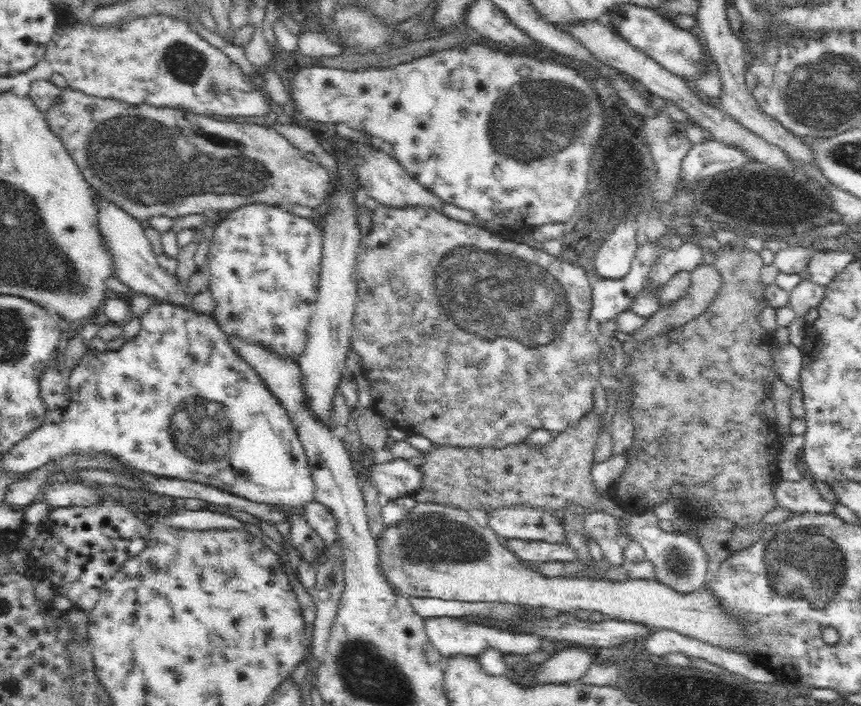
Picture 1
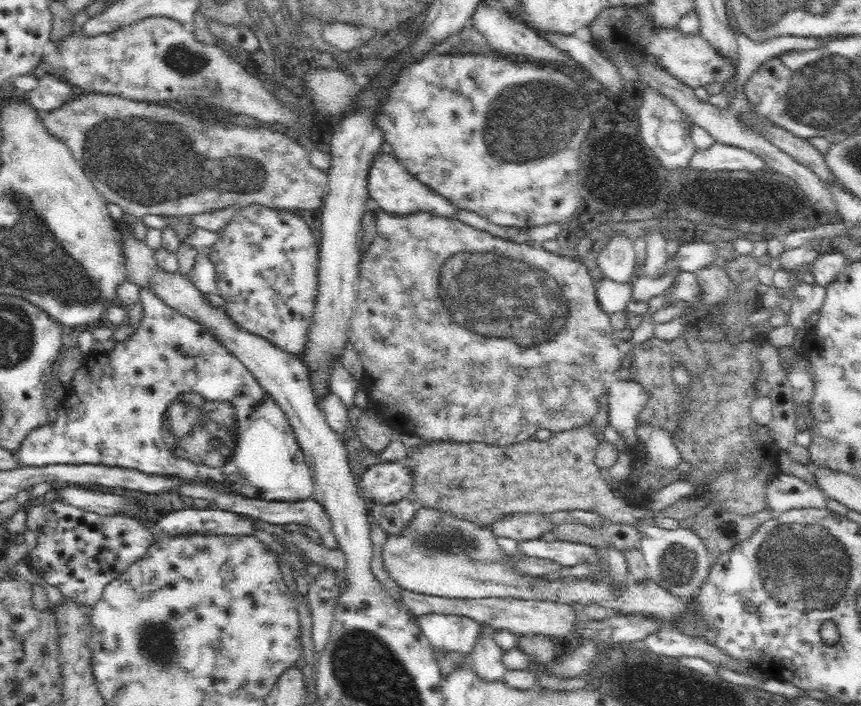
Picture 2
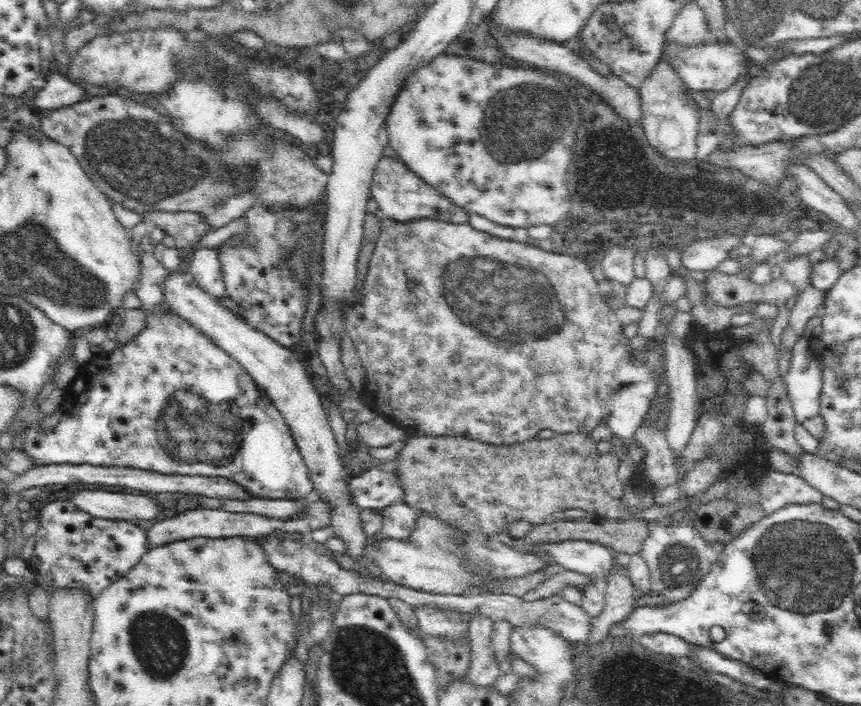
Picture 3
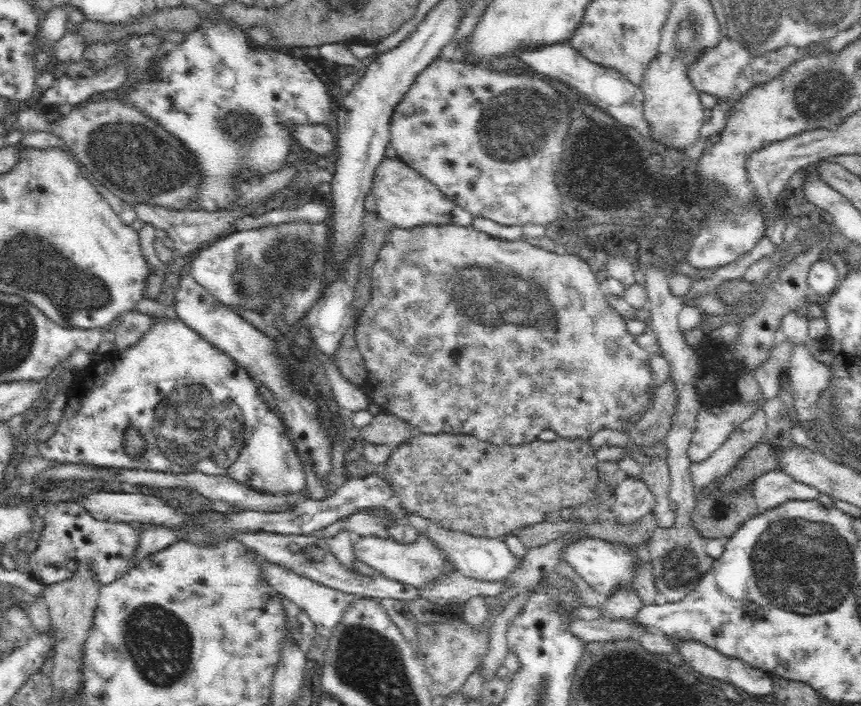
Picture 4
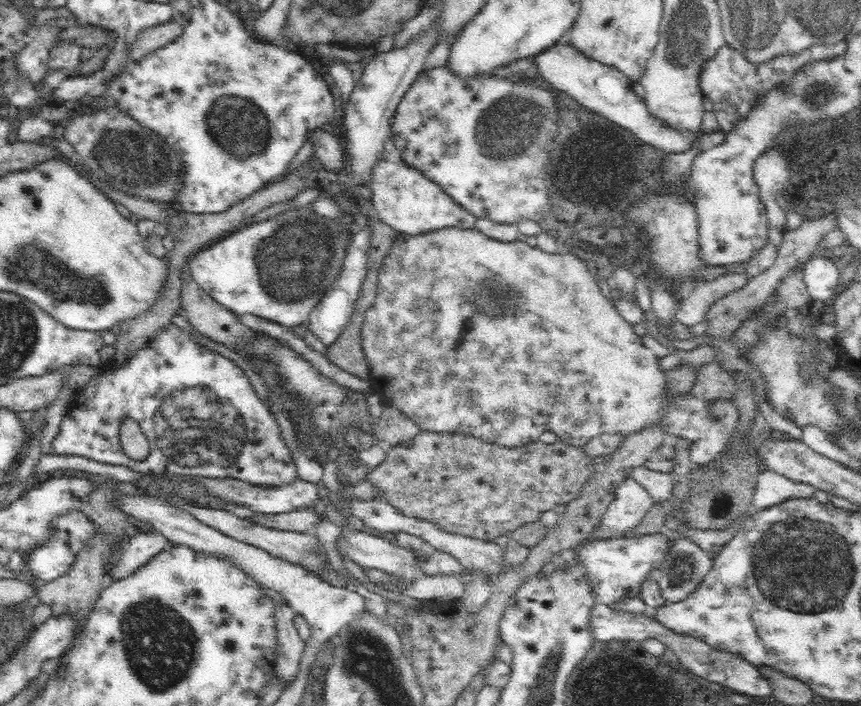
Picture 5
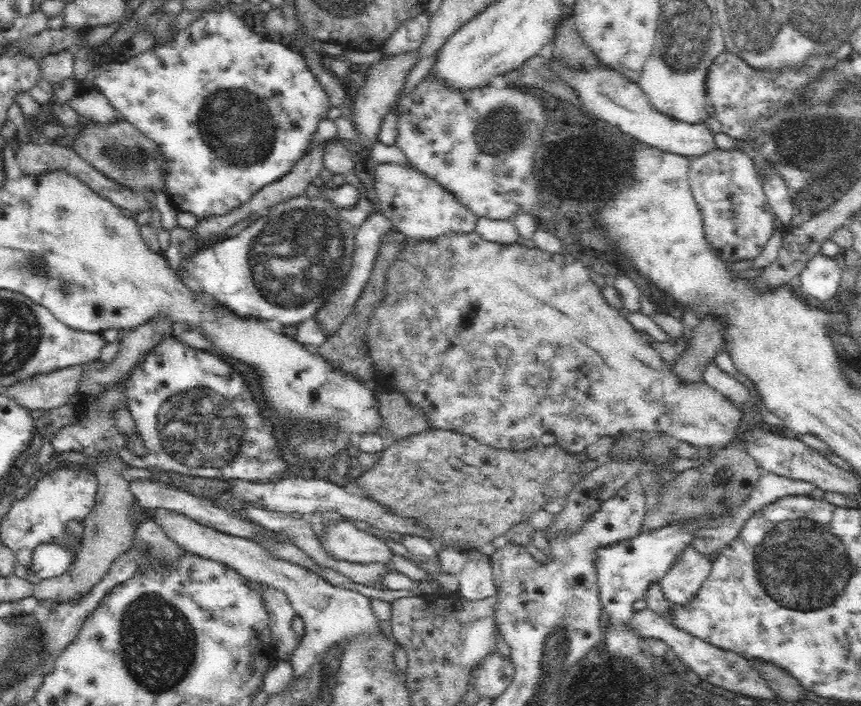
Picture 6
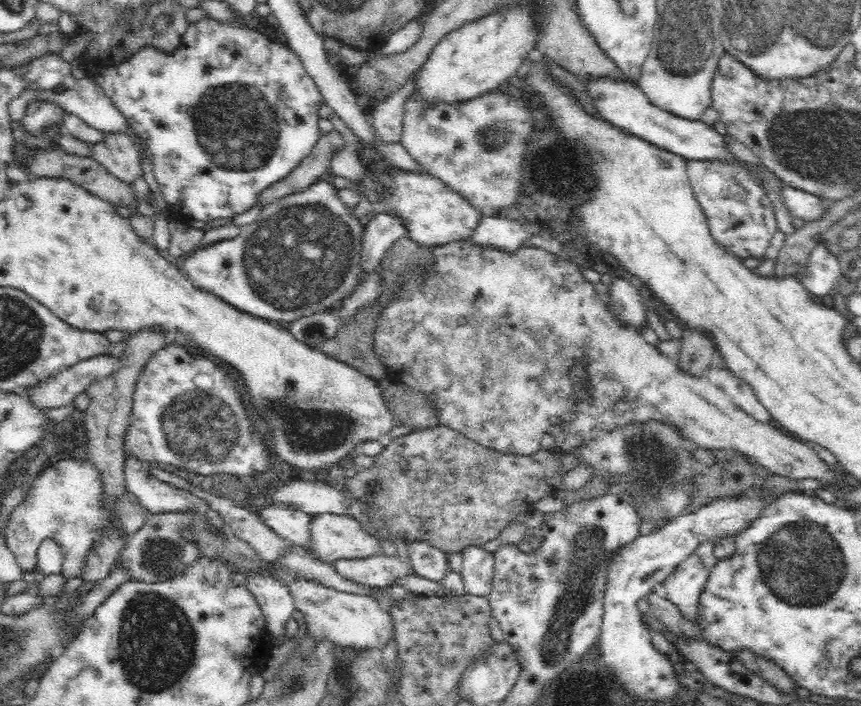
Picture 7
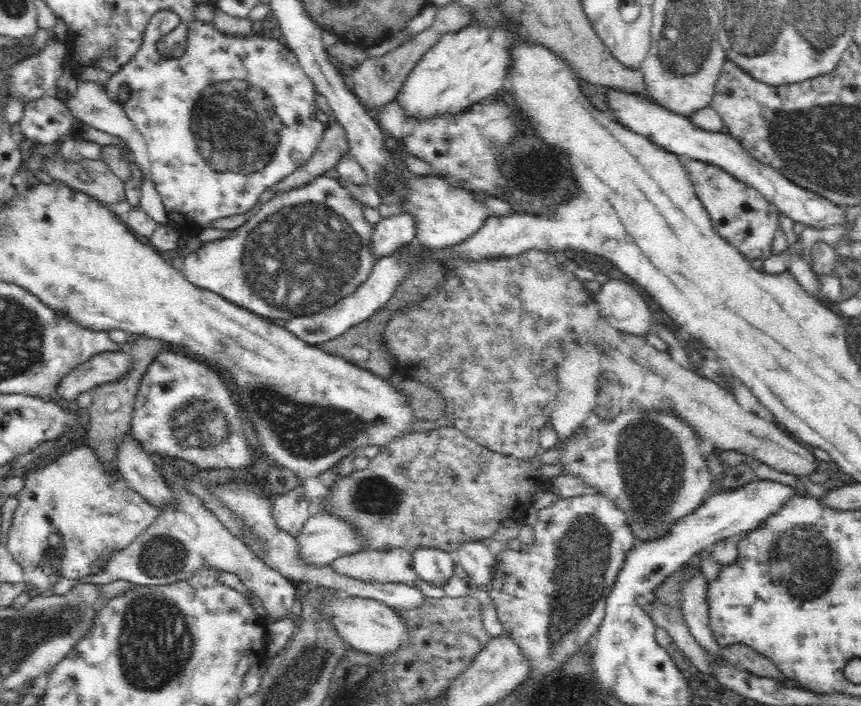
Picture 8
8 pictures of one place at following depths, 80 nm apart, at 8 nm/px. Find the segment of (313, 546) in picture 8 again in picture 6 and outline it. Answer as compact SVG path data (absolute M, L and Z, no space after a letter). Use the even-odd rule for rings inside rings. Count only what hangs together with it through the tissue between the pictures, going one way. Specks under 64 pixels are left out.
M350 521L329 522L327 532L327 551L338 561L382 565L388 571L393 570L392 560L394 552L388 548L386 537L373 534L370 531L362 532Z

